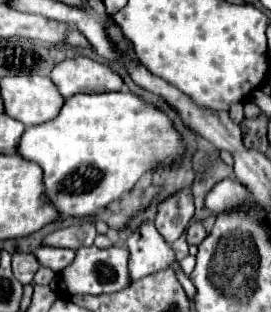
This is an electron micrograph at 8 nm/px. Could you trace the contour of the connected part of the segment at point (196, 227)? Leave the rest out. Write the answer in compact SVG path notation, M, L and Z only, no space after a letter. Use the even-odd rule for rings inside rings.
M194 222L186 230L186 242L188 244L200 244L204 240L204 226L200 222Z

